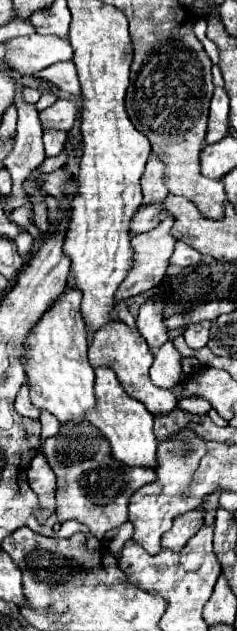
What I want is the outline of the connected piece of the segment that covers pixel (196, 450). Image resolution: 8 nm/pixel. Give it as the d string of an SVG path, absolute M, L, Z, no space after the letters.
M183 428L179 434L173 434L159 442L159 450L157 450L159 468L155 470L157 480L153 484L139 488L129 502L129 518L135 526L133 540L137 540L149 554L157 554L161 550L161 542L159 542L161 534L171 528L171 522L175 516L195 510L205 502L205 498L193 498L193 496L187 496L185 492L191 488L193 474L199 466L199 460L207 452L209 452L207 440L197 436L191 428Z

